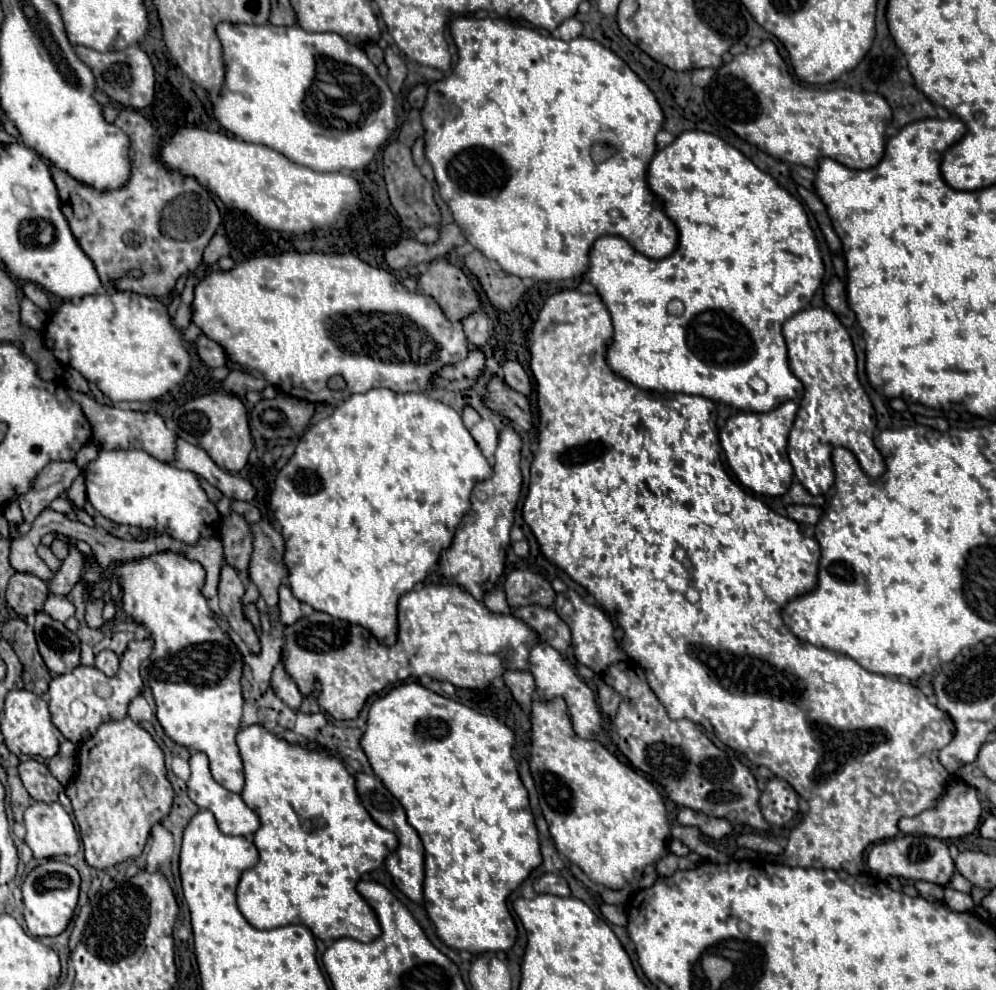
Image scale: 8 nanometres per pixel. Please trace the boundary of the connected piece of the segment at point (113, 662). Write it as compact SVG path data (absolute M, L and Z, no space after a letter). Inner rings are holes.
M104 650L104 652L96 654L94 666L96 666L98 670L102 670L106 676L114 676L114 674L118 672L118 664L120 664L118 656L116 656L114 652L110 652L110 650Z

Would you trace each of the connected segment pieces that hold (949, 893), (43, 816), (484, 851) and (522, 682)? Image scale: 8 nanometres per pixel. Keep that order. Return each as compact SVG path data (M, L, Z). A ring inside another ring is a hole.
M946 888L944 890L944 902L946 902L946 906L950 910L956 910L956 912L968 910L968 908L974 906L974 902L972 902L972 898L968 894L958 892L958 890L952 890L952 888Z
M34 802L24 812L24 826L26 844L32 848L36 860L76 854L80 848L72 818L64 812L60 802Z
M412 682L392 688L370 704L368 726L360 746L374 774L404 806L408 822L424 844L424 908L442 942L470 954L512 948L516 924L506 898L542 862L528 792L512 758L512 730L494 716L484 716Z
M506 670L502 676L504 684L512 690L514 698L522 706L524 714L530 712L530 702L532 702L532 690L534 690L534 678L526 670Z

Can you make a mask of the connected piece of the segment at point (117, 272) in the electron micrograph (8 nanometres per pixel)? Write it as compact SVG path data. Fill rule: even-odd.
M120 110L118 118L114 120L114 126L118 126L130 140L130 178L124 186L112 188L112 190L98 190L94 186L82 184L76 178L72 178L68 172L54 166L48 158L40 156L40 160L50 168L54 184L58 188L58 196L62 202L62 214L66 216L72 234L76 236L80 248L88 254L88 258L94 262L98 276L102 280L102 286L108 292L114 290L132 290L144 296L168 296L174 290L176 280L194 270L202 262L202 252L216 232L220 224L220 214L210 198L210 194L192 178L182 178L176 172L166 170L152 152L158 146L158 136L152 128L152 124L138 114L136 110ZM132 268L140 268L144 276L140 280L126 280L126 272ZM116 278L120 284L118 288L110 286L110 280Z

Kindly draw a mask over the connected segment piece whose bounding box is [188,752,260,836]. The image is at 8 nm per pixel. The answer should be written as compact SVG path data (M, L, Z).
M196 752L190 756L190 770L192 770L192 776L188 780L188 796L192 798L194 804L198 804L198 808L204 808L204 810L210 810L218 822L218 828L224 832L224 834L230 834L230 836L252 836L258 826L260 826L260 820L258 816L242 802L240 794L232 794L230 790L222 788L212 776L210 776L210 768L208 768L208 758L206 754L202 752Z

